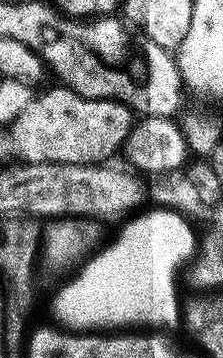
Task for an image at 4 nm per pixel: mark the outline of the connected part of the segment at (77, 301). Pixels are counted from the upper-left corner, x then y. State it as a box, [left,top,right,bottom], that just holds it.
[52,208,192,331]

